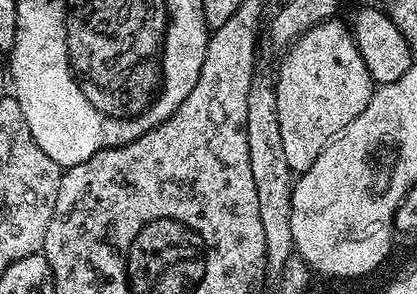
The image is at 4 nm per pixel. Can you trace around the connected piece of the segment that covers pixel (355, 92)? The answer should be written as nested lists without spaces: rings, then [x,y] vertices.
[[[328,19],[305,31],[296,41],[292,41],[283,62],[279,65],[279,78],[274,78],[277,95],[277,124],[281,127],[281,144],[285,150],[285,159],[289,162],[292,174],[298,175],[309,171],[317,155],[325,151],[329,139],[341,131],[341,127],[349,127],[365,107],[369,107],[369,99],[375,94],[377,85],[369,71],[365,60],[358,51],[352,30],[342,25],[337,19]]]

